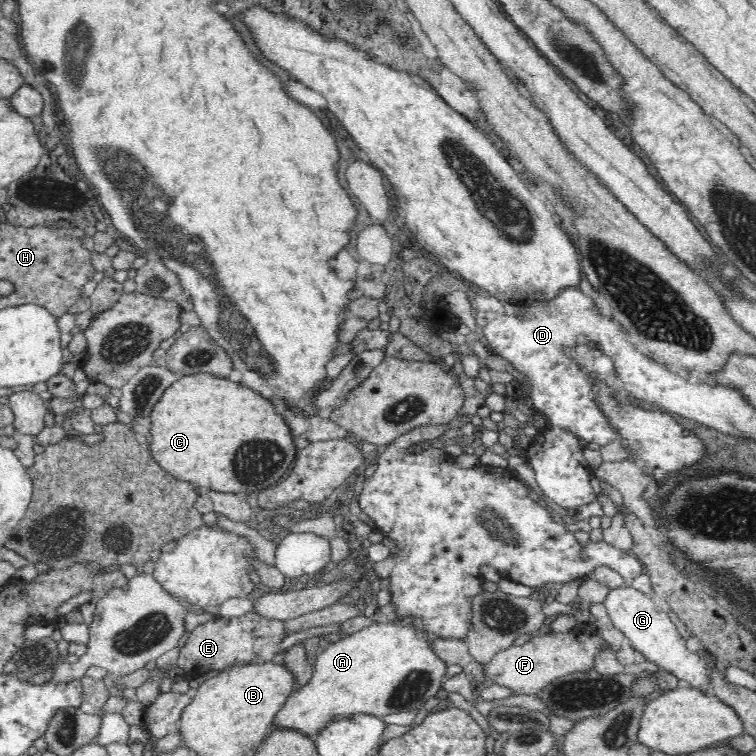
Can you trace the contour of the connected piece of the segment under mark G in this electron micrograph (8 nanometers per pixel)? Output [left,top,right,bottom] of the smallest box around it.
[602,583,709,691]

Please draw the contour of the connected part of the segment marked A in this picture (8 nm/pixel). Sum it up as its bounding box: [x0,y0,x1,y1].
[275,612,447,737]

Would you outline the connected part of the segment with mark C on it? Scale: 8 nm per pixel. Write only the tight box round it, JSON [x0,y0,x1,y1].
[148,372,295,494]

